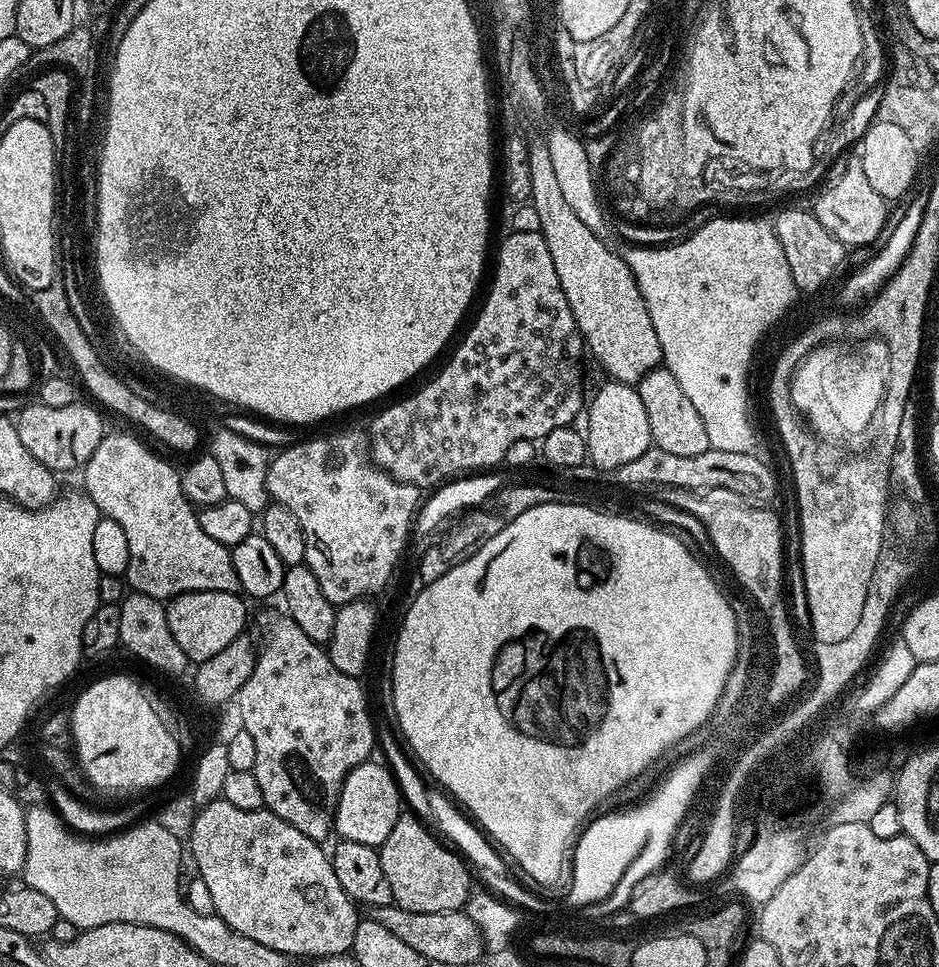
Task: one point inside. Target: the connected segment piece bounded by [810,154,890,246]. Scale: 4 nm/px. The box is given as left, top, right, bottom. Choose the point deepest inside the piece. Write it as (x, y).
(848, 206)

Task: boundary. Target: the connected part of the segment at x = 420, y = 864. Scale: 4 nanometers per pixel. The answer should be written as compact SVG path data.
M401 814L398 822L394 822L394 830L390 830L386 842L379 846L382 871L390 881L392 903L402 910L418 914L461 911L469 903L474 888L468 877L469 865L443 839L435 835L432 837L420 825L420 820L421 817L416 814Z

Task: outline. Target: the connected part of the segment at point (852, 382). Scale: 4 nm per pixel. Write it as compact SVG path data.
M879 338L871 339L862 341L857 348L839 348L839 343L836 342L820 345L800 362L792 376L790 394L793 406L801 417L810 415L818 428L836 435L864 427L865 421L876 406L876 401L881 401L884 397L884 383L888 377L886 346Z

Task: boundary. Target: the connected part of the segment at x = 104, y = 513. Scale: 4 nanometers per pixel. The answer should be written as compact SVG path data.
M116 432L113 434L105 434L98 442L98 450L94 450L94 454L90 454L90 458L82 466L84 472L83 491L92 499L94 506L98 506L101 517L106 520L118 522L118 526L122 526L122 531L126 533L126 538L130 545L130 566L126 573L126 584L132 592L141 592L154 599L167 602L174 596L181 596L187 592L240 592L240 583L238 582L238 574L234 571L234 562L232 561L232 553L230 549L222 542L214 542L214 538L210 538L210 534L206 534L206 530L202 530L200 525L200 517L197 509L192 505L182 490L182 482L180 481L180 472L172 469L166 461L160 456L155 456L146 445L140 440L135 440L132 436L127 436L124 432Z

